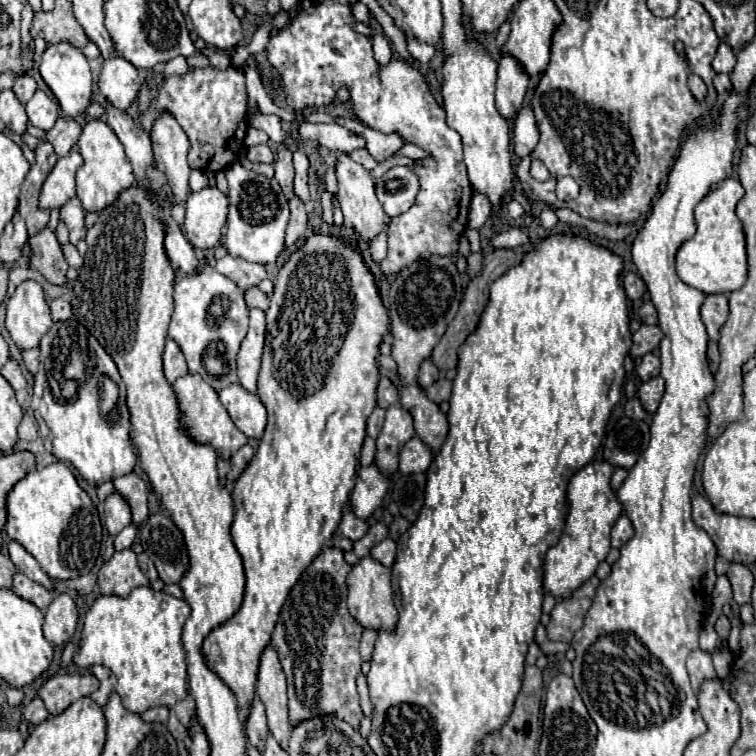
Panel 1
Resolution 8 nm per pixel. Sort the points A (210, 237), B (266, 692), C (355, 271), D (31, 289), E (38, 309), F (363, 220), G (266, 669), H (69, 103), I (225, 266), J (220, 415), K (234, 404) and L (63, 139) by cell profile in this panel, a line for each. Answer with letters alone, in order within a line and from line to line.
A
B G
C
D E
F
H
I
J
K
L

